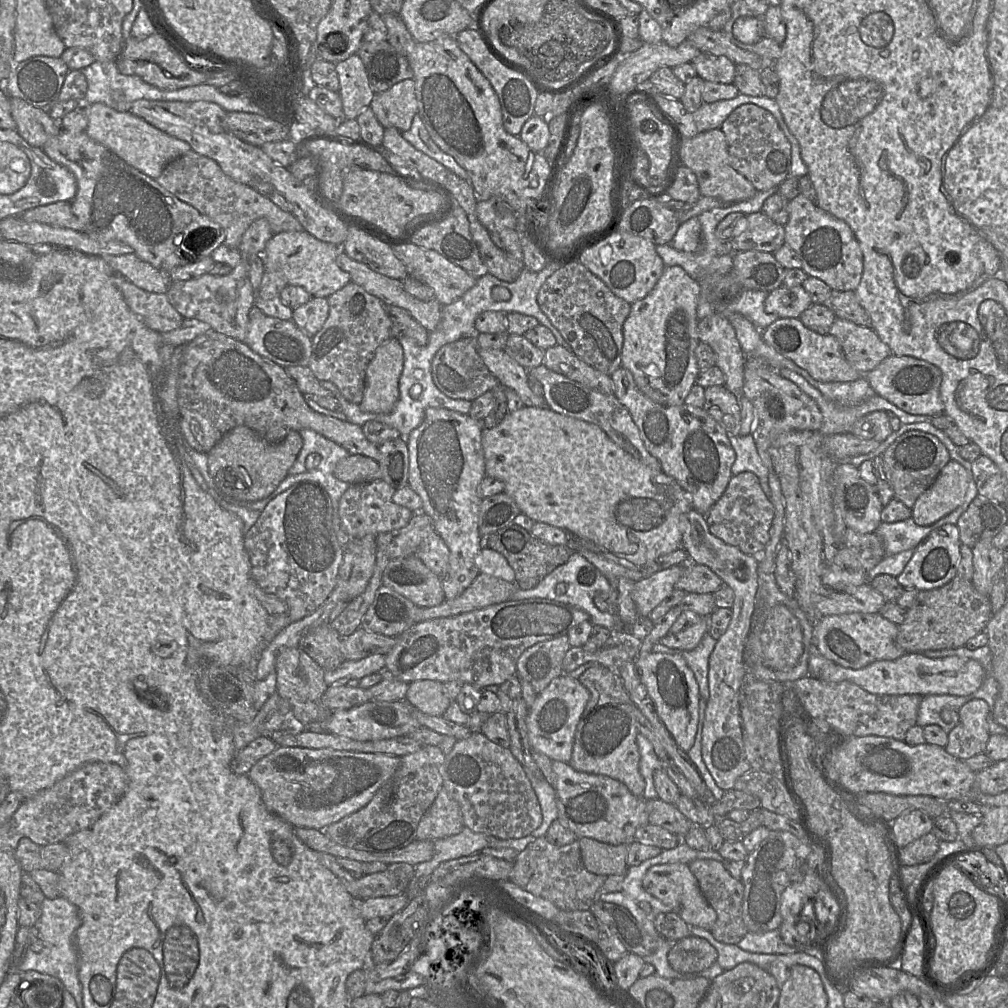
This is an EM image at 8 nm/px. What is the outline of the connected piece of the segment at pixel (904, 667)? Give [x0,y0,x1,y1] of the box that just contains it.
[819,653,987,696]

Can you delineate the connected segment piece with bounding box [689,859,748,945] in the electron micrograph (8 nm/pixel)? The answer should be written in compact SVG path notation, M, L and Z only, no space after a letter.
M696 859L689 863L689 868L697 879L703 896L716 911L717 919L710 930L711 934L719 942L737 945L748 933L742 918L744 886L741 880L734 878L723 862L713 859Z

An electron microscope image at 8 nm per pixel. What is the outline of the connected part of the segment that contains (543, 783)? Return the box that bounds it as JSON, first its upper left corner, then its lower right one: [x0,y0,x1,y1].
[525,769,558,838]

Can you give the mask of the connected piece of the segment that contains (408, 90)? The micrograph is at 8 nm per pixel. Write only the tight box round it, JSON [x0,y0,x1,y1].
[370,79,418,132]

